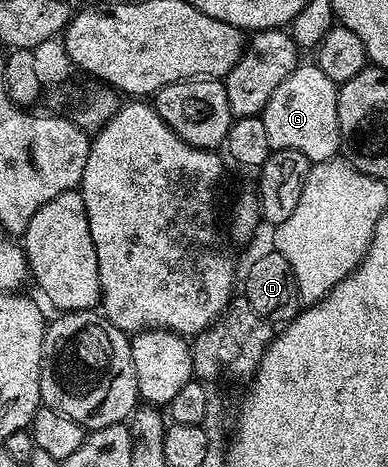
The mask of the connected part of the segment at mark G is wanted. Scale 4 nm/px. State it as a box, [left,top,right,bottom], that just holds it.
[260,62,341,164]

